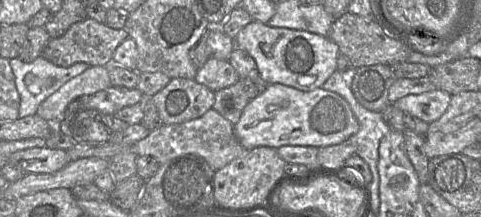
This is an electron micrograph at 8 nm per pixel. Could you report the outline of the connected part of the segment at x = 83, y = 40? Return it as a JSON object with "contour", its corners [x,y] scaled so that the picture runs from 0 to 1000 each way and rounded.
{"contour":[[[185,78],[158,101],[125,171],[104,175],[85,258],[127,309],[143,309],[175,286],[187,304],[231,300],[241,221],[266,171],[258,129],[237,134],[220,106],[206,106]]]}

